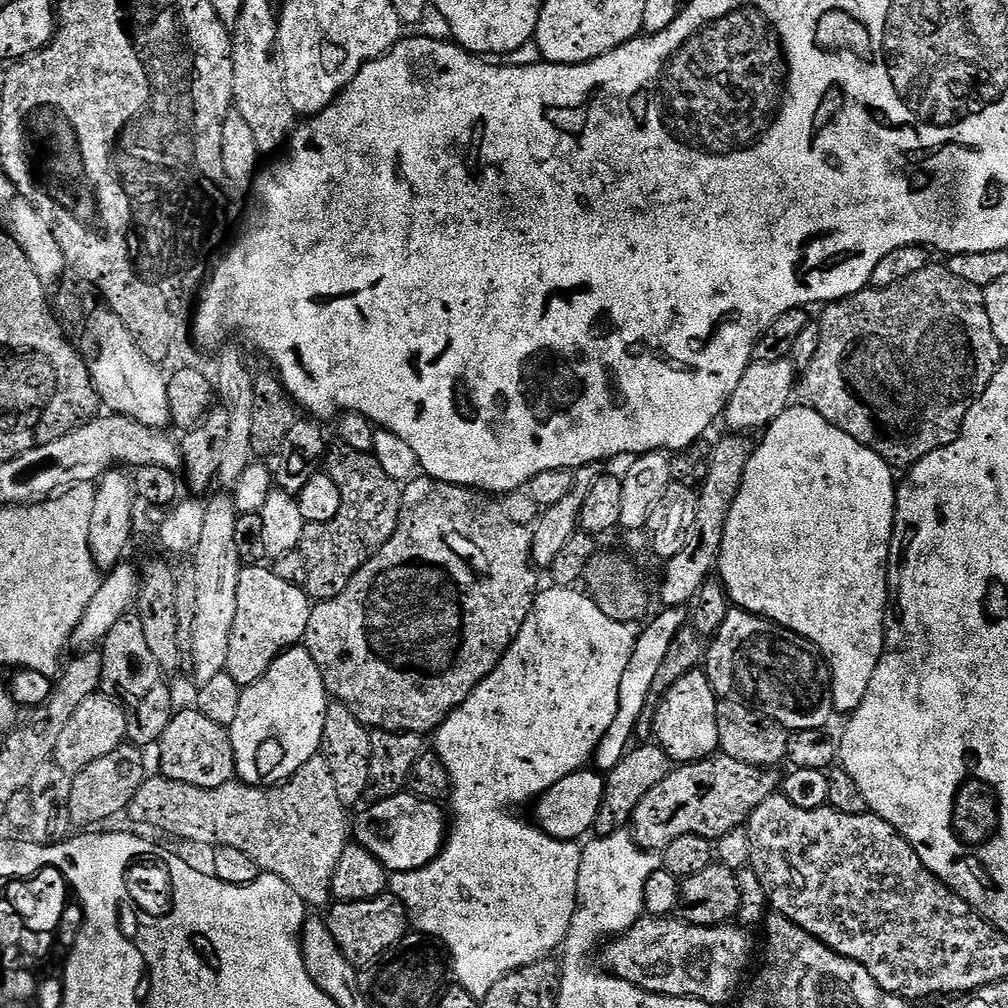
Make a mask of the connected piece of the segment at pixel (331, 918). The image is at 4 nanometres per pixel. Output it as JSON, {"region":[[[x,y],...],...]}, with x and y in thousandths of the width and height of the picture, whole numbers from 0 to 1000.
{"region":[[[384,888],[373,889],[369,893],[333,895],[328,901],[329,906],[323,909],[327,927],[331,927],[331,935],[335,935],[341,949],[357,958],[368,957],[381,945],[388,944],[400,934],[397,932],[404,927],[405,917],[407,921],[407,906],[404,900],[390,895]]]}

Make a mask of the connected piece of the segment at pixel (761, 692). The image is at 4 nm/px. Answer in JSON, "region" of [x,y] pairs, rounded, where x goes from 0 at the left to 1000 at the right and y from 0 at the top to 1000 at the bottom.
{"region":[[[737,603],[722,606],[720,617],[716,617],[701,640],[696,663],[715,695],[737,692],[745,701],[771,714],[783,727],[820,723],[827,711],[825,665],[812,641]]]}

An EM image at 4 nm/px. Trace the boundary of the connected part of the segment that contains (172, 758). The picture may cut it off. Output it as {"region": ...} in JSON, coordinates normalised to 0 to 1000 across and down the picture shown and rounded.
{"region":[[[187,700],[184,706],[176,705],[172,709],[157,735],[158,742],[158,765],[173,776],[185,776],[185,780],[215,782],[234,770],[234,749],[230,743],[227,723],[216,720],[216,716],[208,716],[208,712],[195,706],[193,701]]]}

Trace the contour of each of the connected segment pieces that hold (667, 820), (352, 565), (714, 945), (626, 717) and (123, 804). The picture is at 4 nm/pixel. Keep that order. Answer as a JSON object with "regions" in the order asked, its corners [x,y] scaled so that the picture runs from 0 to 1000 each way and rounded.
{"regions":[[[[717,748],[668,761],[666,768],[637,792],[627,810],[625,825],[631,828],[627,828],[630,836],[642,843],[657,843],[677,827],[692,827],[709,835],[729,821],[739,820],[747,804],[768,789],[772,782],[770,768]]],[[[322,456],[321,460],[333,460],[333,468],[324,469],[331,475],[340,490],[339,506],[327,518],[303,521],[301,534],[298,536],[298,547],[305,558],[306,571],[302,580],[309,594],[313,596],[326,595],[342,587],[351,569],[355,567],[376,545],[390,532],[395,524],[395,514],[398,512],[398,479],[393,478],[379,466],[379,462],[369,468],[361,468],[361,464],[353,464],[353,468],[345,468],[345,460],[357,460],[357,456]]],[[[640,908],[627,921],[608,929],[598,938],[597,960],[602,967],[612,968],[614,972],[631,976],[634,980],[651,984],[655,988],[682,988],[704,998],[722,996],[729,990],[730,983],[738,972],[742,951],[746,948],[746,937],[741,928],[743,926],[737,920],[727,919],[725,916],[688,919],[674,911]]],[[[665,603],[658,609],[660,611],[646,612],[647,623],[643,623],[638,628],[632,630],[629,649],[625,653],[625,659],[622,662],[622,667],[617,671],[617,679],[614,682],[614,702],[610,714],[605,718],[605,723],[602,724],[591,742],[589,751],[590,761],[597,766],[602,766],[608,763],[624,745],[626,739],[627,728],[633,718],[635,710],[639,706],[645,694],[647,683],[652,680],[654,662],[657,661],[658,654],[661,653],[661,647],[665,645],[665,641],[671,636],[671,628],[677,626],[684,618],[685,611],[679,603]]],[[[125,736],[117,740],[110,748],[105,748],[105,752],[97,752],[97,756],[89,756],[77,769],[71,771],[69,780],[69,812],[72,818],[79,823],[91,823],[102,813],[107,813],[110,810],[126,807],[129,796],[133,788],[141,780],[145,773],[143,766],[143,750],[136,739]]]]}

